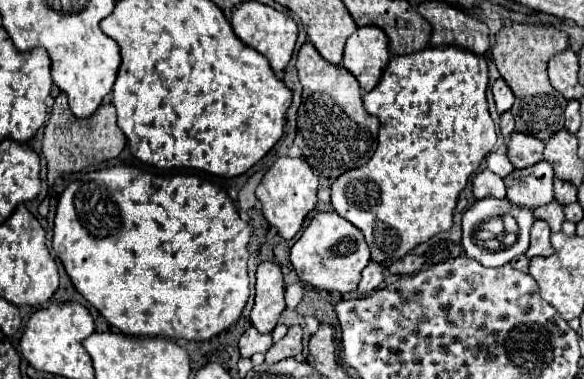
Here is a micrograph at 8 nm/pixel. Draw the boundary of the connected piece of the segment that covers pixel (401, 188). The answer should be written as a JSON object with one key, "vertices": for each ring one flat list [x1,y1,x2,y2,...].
{"vertices":[[443,45,425,47,411,55,393,55,379,85,373,91,363,93,367,113,381,121,379,145,367,165,351,169,335,179,331,185,331,203,343,219,365,235,373,261,391,265,415,245,425,243,439,231,451,229,457,195,497,141,495,123,487,109,487,87,489,71,487,61,481,55,455,45]]}

